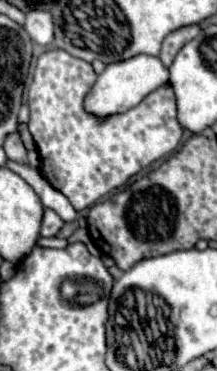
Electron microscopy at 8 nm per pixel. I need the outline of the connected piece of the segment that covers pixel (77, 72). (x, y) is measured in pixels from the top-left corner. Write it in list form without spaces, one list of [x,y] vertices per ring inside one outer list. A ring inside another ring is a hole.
[[[50,49],[38,57],[28,91],[28,129],[42,161],[40,173],[76,211],[92,207],[100,197],[124,185],[140,169],[174,151],[182,139],[182,127],[176,121],[176,99],[168,83],[124,113],[96,117],[84,107],[86,95],[96,79],[98,75],[90,63],[62,49]]]

